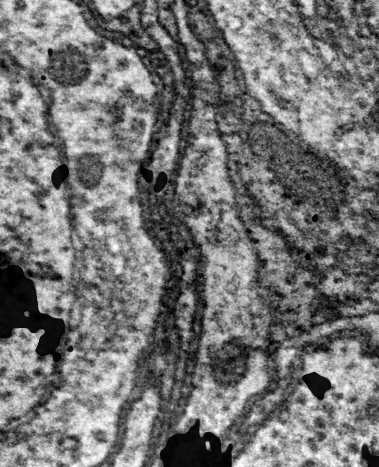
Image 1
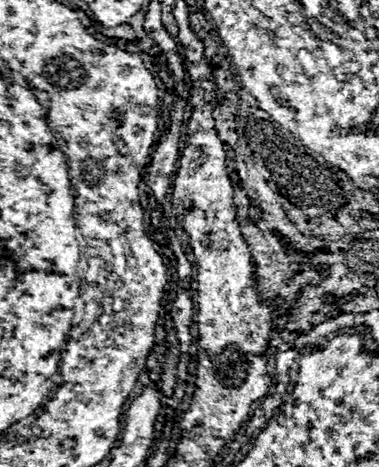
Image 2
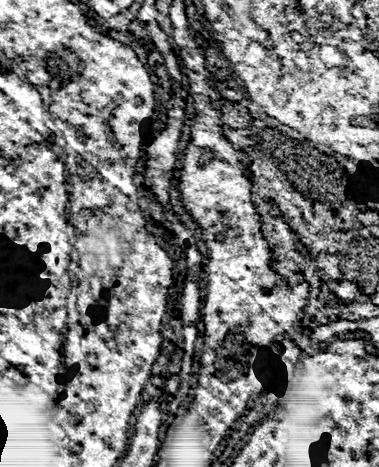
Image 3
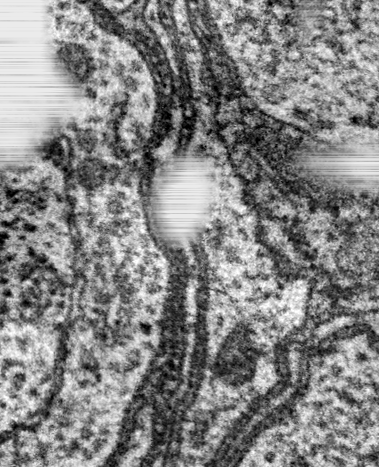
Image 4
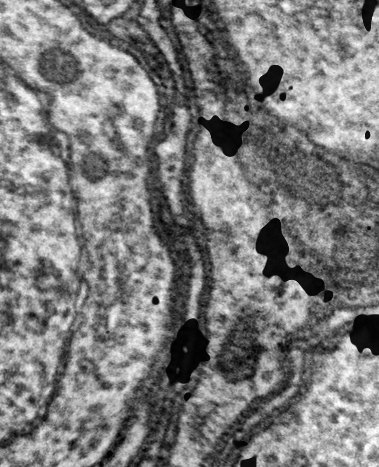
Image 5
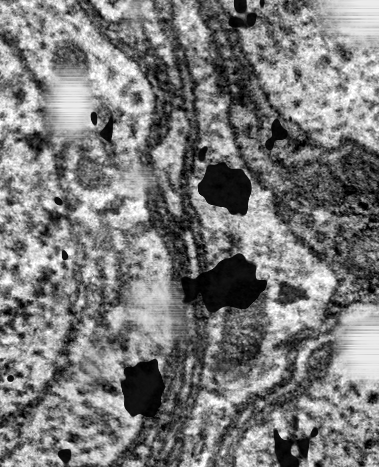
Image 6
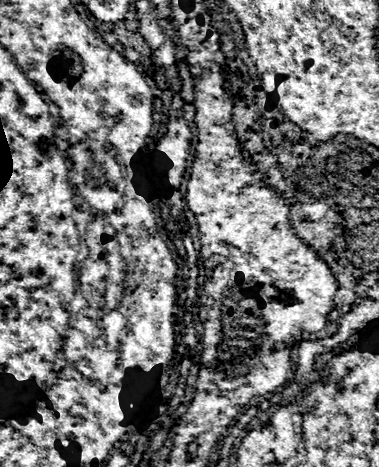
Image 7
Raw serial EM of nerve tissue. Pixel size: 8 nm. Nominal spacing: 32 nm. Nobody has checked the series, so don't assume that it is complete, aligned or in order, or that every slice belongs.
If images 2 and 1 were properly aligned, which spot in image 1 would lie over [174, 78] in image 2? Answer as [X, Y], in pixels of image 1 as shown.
[173, 76]

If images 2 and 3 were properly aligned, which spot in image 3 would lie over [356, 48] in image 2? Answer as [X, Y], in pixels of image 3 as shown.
[352, 47]

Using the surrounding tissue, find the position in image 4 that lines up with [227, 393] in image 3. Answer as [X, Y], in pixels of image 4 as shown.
[230, 395]

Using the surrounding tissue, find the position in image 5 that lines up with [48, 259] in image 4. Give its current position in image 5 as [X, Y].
[54, 263]

